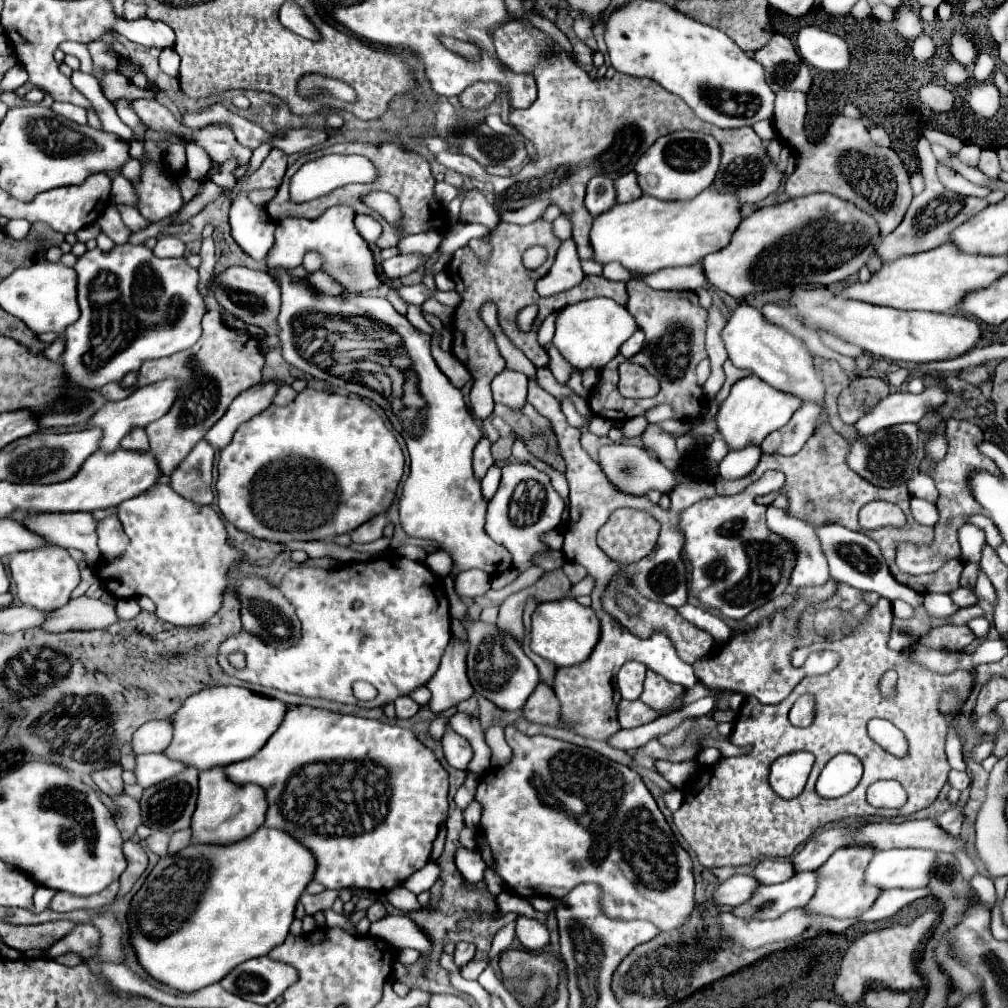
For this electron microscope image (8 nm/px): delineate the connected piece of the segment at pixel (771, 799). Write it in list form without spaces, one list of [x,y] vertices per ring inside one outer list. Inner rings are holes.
[[[880,598],[852,635],[840,641],[822,641],[808,647],[798,647],[792,653],[792,665],[802,667],[804,659],[814,651],[836,651],[840,655],[840,663],[828,675],[802,679],[790,697],[778,705],[762,705],[754,697],[748,697],[742,703],[730,741],[738,747],[750,747],[750,751],[738,757],[720,757],[714,763],[714,777],[710,775],[710,779],[704,779],[704,783],[700,783],[700,779],[690,779],[684,787],[684,803],[674,813],[678,831],[688,841],[692,851],[696,851],[698,861],[704,867],[712,869],[724,865],[746,865],[754,859],[790,857],[798,845],[808,841],[808,837],[826,823],[848,817],[910,815],[928,807],[938,797],[950,773],[944,753],[948,723],[940,711],[940,697],[946,691],[955,691],[959,699],[965,702],[974,677],[970,671],[938,675],[912,663],[898,651],[890,651],[886,643],[894,618],[891,608],[891,601]],[[892,665],[900,673],[896,685],[898,693],[892,699],[884,699],[878,693],[878,681]],[[802,695],[812,695],[816,701],[814,721],[804,729],[794,727],[788,721],[790,707]],[[870,719],[888,719],[906,735],[910,751],[904,759],[890,755],[868,737],[866,723]],[[792,751],[810,751],[816,755],[816,763],[802,795],[794,799],[782,799],[768,783],[768,769],[776,757]],[[836,753],[854,753],[864,765],[864,775],[856,789],[852,789],[848,795],[840,799],[824,799],[814,791],[814,783],[824,765]],[[878,779],[896,779],[906,789],[908,801],[902,809],[884,811],[866,803],[866,789]]]

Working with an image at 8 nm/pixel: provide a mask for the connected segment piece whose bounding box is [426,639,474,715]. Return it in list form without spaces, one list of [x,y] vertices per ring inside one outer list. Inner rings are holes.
[[[452,639],[440,661],[440,669],[426,683],[426,687],[432,691],[428,707],[436,715],[456,707],[460,701],[474,695],[474,689],[466,677],[466,651],[468,643],[458,643]]]

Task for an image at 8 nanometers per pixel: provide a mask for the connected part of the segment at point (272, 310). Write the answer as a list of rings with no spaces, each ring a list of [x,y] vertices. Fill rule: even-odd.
[[[228,267],[224,273],[220,273],[212,279],[210,291],[216,297],[216,301],[224,309],[228,309],[234,317],[242,319],[248,325],[262,327],[266,335],[276,335],[274,321],[280,311],[280,289],[266,271],[248,269],[248,267]]]

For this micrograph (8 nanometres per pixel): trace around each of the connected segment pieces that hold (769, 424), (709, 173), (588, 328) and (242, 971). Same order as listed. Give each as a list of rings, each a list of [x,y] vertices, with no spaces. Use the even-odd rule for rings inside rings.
[[[750,375],[746,379],[736,381],[732,385],[728,399],[722,403],[716,417],[718,435],[724,439],[728,451],[740,451],[740,447],[760,445],[768,433],[786,425],[798,407],[800,407],[800,399],[796,399],[794,395],[776,391],[756,375]]]
[[[676,131],[660,137],[636,163],[640,189],[662,201],[688,201],[708,189],[720,165],[720,145],[712,135],[696,131]]]
[[[596,297],[588,301],[580,301],[576,305],[564,307],[556,313],[556,335],[552,345],[560,351],[560,355],[574,367],[574,369],[602,369],[612,357],[618,355],[620,345],[638,329],[632,315],[626,307],[618,305],[614,299]]]
[[[256,957],[232,969],[220,985],[246,1001],[268,1005],[296,983],[296,977],[298,971],[292,965],[272,961],[270,957]]]

